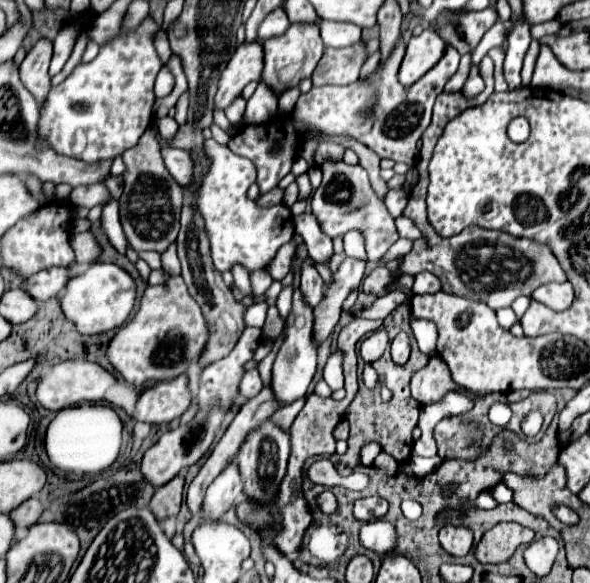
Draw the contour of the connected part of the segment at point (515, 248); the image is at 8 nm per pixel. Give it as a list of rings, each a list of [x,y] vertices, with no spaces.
[[[483,57],[483,61],[481,61],[481,75],[485,79],[485,89],[475,97],[464,97],[461,91],[439,94],[437,101],[435,101],[435,107],[433,107],[433,121],[421,137],[423,147],[421,147],[421,157],[417,163],[419,183],[411,189],[403,215],[409,217],[421,229],[423,237],[427,237],[429,243],[425,243],[423,239],[413,241],[413,249],[403,257],[397,273],[389,271],[387,267],[373,269],[361,283],[361,289],[365,293],[373,293],[373,295],[385,293],[385,287],[393,281],[395,275],[403,277],[403,275],[417,275],[421,271],[429,271],[441,279],[441,291],[451,293],[451,295],[461,295],[465,299],[477,299],[497,311],[501,307],[511,307],[511,303],[517,297],[531,295],[537,287],[541,287],[545,283],[567,281],[565,271],[557,263],[555,255],[549,251],[549,247],[545,247],[541,243],[535,243],[529,239],[515,239],[511,235],[505,235],[503,231],[489,231],[489,229],[481,229],[481,227],[467,227],[461,235],[453,235],[453,237],[445,239],[445,237],[437,235],[437,231],[433,231],[433,227],[429,225],[427,207],[423,207],[425,197],[427,197],[427,185],[429,185],[429,177],[425,171],[429,157],[431,157],[433,147],[435,147],[437,139],[441,137],[447,121],[451,121],[455,115],[459,115],[461,109],[467,109],[467,107],[487,101],[489,95],[493,93],[493,61],[489,57]]]

